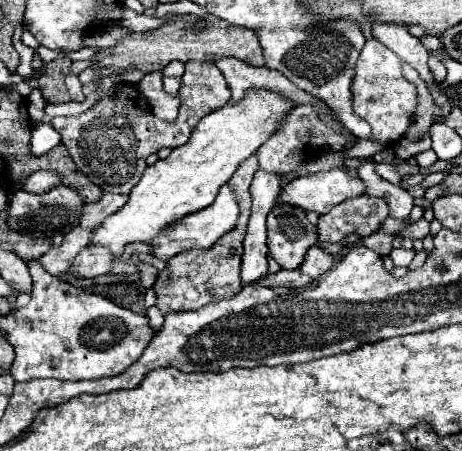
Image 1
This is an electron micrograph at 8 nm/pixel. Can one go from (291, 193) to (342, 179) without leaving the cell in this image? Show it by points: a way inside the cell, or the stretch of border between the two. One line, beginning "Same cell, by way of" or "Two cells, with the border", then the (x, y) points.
Same cell, by way of (317, 183)

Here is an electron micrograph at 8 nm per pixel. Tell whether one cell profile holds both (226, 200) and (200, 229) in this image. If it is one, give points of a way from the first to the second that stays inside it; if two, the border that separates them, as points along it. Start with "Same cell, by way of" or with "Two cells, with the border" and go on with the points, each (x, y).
Same cell, by way of (212, 214)

